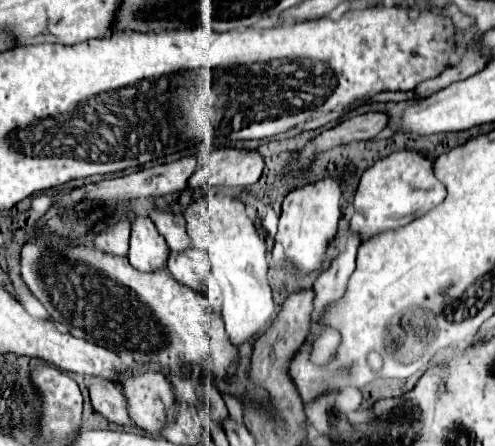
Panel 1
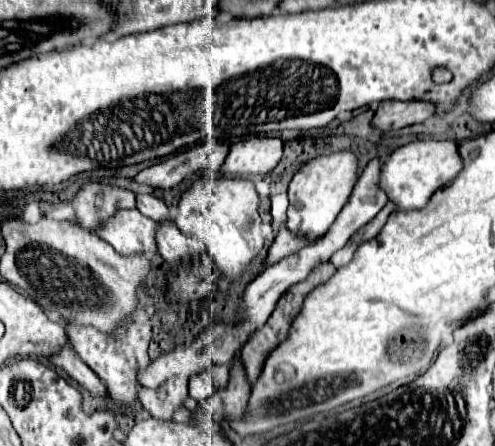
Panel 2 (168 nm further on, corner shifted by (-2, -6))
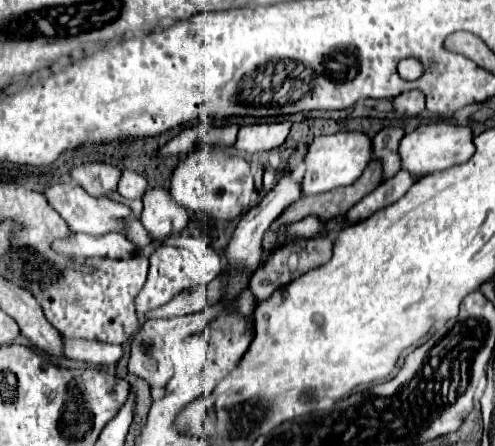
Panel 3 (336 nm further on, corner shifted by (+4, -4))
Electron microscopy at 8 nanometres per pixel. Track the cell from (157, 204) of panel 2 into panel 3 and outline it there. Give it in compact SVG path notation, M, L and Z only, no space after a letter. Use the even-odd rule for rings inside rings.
M124 170L122 172L122 178L120 178L120 188L118 188L118 194L128 198L128 200L142 200L144 194L148 190L148 182L146 178L142 178L140 174L136 172L130 172L130 170Z

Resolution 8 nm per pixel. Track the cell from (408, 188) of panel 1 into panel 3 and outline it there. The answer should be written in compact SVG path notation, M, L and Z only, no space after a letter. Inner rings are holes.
M434 122L434 124L420 124L414 132L406 134L400 142L398 154L400 154L400 168L410 172L412 176L422 178L424 174L442 172L446 168L452 168L456 164L464 164L470 160L474 152L472 144L472 130L468 126L454 126L448 122Z

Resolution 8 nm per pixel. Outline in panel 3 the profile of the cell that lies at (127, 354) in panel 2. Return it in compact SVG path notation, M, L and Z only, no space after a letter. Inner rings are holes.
M142 252L128 260L106 260L106 258L86 258L88 266L94 268L92 274L78 274L68 270L50 288L42 290L42 308L46 320L70 340L96 340L108 344L126 344L140 330L140 318L136 312L136 296L146 284L148 258Z

